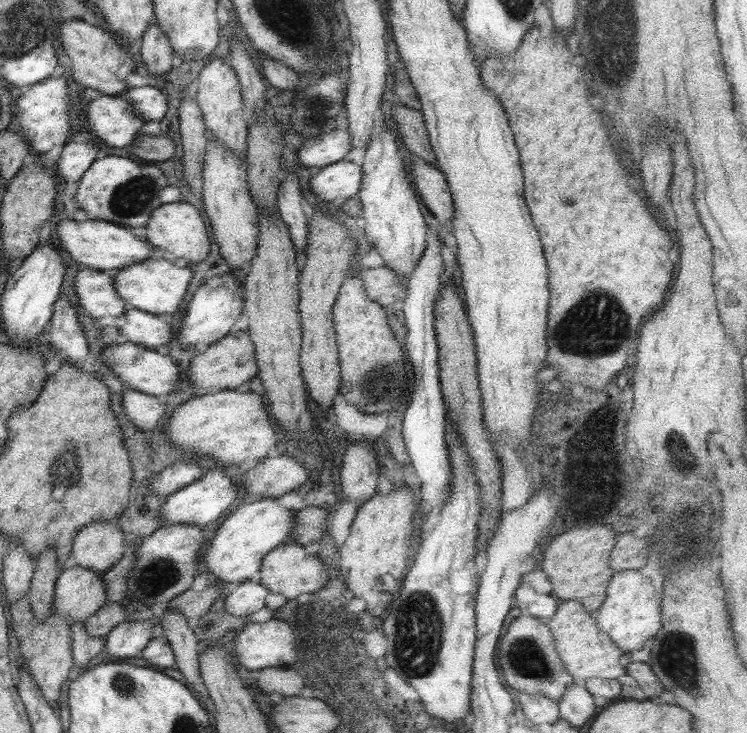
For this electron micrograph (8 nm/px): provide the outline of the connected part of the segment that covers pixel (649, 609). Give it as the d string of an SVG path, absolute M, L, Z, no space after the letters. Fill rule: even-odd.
M623 570L612 574L601 606L594 614L595 625L623 653L639 650L645 640L661 628L660 596L640 570Z

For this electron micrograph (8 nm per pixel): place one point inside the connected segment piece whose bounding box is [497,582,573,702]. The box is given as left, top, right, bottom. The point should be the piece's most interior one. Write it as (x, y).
(527, 658)

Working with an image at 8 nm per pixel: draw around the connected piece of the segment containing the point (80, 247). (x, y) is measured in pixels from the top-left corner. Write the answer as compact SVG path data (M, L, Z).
M61 220L56 223L53 230L54 236L59 241L61 250L77 264L88 269L117 271L135 262L141 262L147 258L151 246L146 241L136 237L129 228L120 227L109 222L73 222L73 220Z

